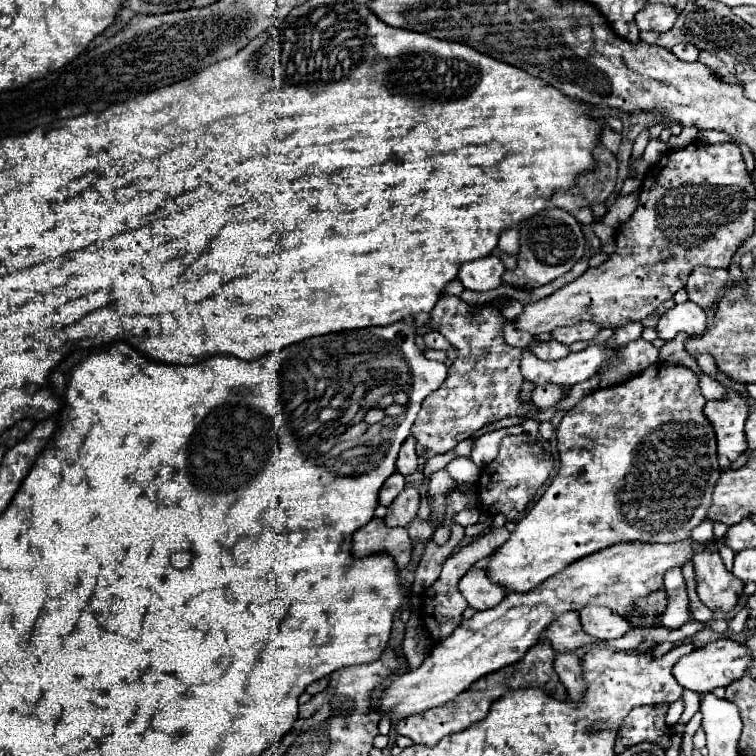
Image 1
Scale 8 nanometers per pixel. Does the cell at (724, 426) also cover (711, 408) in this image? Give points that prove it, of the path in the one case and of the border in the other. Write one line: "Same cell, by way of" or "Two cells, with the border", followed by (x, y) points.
Same cell, by way of (716, 416)

